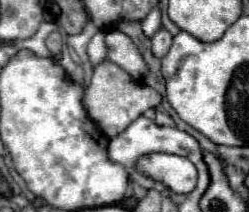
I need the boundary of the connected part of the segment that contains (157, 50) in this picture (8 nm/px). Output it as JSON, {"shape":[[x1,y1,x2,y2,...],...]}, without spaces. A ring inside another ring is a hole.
{"shape":[[161,28,161,30,153,36,153,40,151,40,153,56,163,58,163,56,169,52,169,48,171,48,171,40,173,40,173,36,171,36,167,30,163,30,163,28]]}

